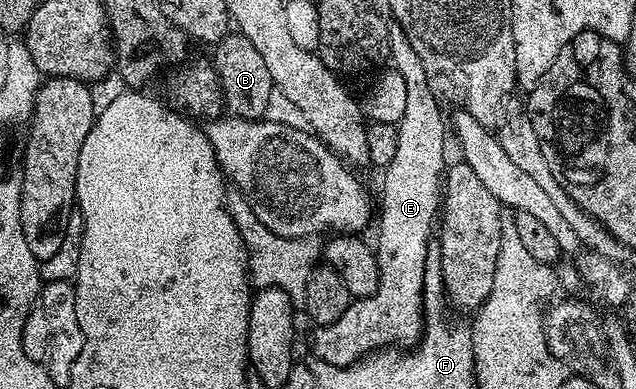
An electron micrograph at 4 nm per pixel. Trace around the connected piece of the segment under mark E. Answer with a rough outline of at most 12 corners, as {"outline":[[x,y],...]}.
{"outline":[[407,32],[407,84],[384,167],[381,279],[314,329],[312,357],[351,366],[422,337],[425,261],[443,206],[447,118]]}

